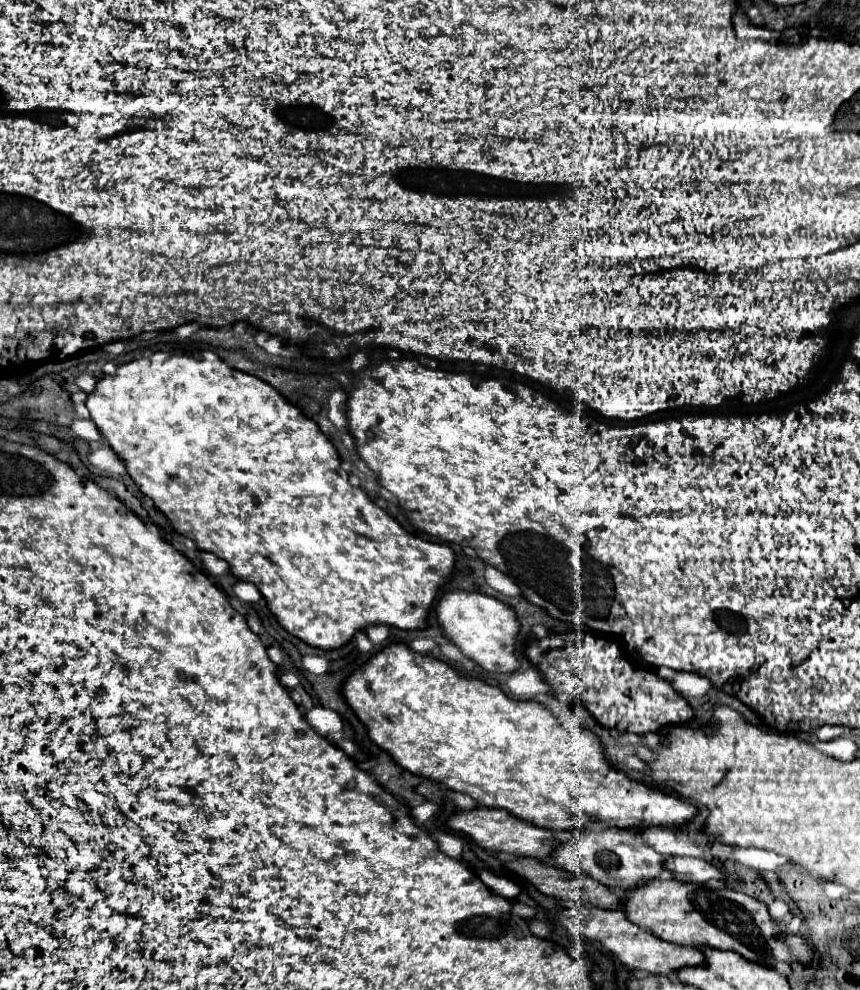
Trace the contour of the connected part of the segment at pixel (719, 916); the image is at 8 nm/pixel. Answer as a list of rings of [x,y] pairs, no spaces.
[[[658,878],[654,884],[638,888],[638,892],[626,892],[624,910],[634,924],[662,936],[662,940],[690,948],[706,946],[738,952],[746,960],[768,966],[780,974],[788,974],[792,962],[810,966],[816,958],[814,950],[802,936],[790,934],[790,940],[780,940],[766,904],[728,886],[688,884],[674,878]]]

